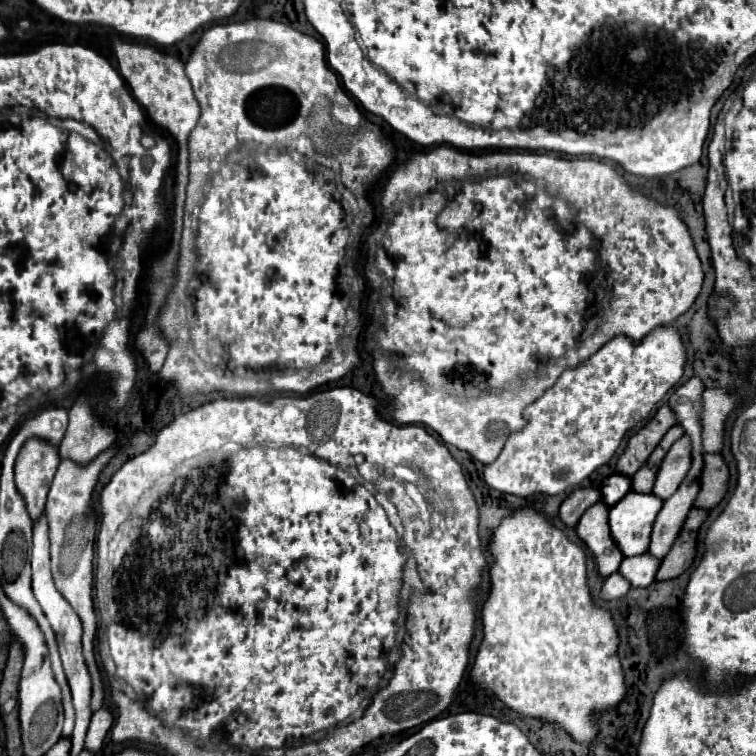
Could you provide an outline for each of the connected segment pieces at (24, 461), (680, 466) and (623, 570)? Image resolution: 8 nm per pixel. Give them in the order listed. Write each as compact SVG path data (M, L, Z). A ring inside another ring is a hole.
M28 438L16 458L16 486L26 500L32 520L36 520L46 506L58 464L58 446L50 446L50 442L42 442L40 438Z
M684 434L666 454L652 492L662 500L670 498L670 494L674 494L674 490L678 490L678 486L682 484L686 470L690 470L690 440Z
M638 554L638 558L624 558L622 566L620 566L620 574L632 584L632 586L650 586L656 578L658 566L662 564L662 560L650 558L650 554Z

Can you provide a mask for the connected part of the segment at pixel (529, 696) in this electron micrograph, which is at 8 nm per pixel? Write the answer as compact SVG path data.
M518 508L516 512L510 512L508 516L504 516L500 520L500 524L496 528L492 528L492 536L490 536L490 544L488 544L490 554L494 556L494 564L490 568L490 594L486 598L481 610L481 620L483 625L484 638L482 644L476 652L474 658L474 666L470 670L470 680L472 686L476 690L484 690L484 692L492 692L496 698L500 698L504 702L506 708L530 716L530 718L538 718L540 722L548 722L554 724L558 728L562 728L576 744L590 744L596 740L596 736L600 734L598 728L598 720L600 714L606 710L616 710L624 700L626 700L626 682L624 682L624 670L618 658L618 646L620 646L620 630L618 624L614 622L610 610L598 606L592 598L592 590L588 584L588 566L586 566L586 552L580 544L572 542L562 530L558 530L554 524L550 524L550 520L546 518L544 512L538 512L534 508Z

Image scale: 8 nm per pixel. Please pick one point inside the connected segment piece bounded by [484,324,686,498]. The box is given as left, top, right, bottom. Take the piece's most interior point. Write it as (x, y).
(578, 424)

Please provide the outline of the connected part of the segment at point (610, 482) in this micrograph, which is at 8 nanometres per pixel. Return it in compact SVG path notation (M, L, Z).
M612 474L602 482L600 492L602 492L602 500L608 506L614 506L630 492L630 478L624 474Z

